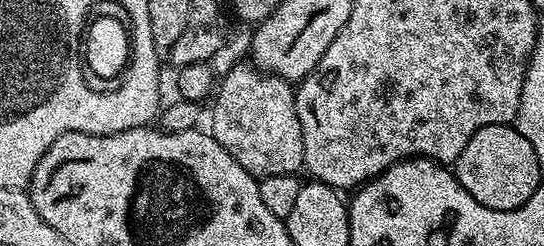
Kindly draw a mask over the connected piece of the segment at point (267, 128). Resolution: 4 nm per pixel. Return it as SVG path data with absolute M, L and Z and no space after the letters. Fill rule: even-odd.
M250 63L238 65L217 86L209 132L254 177L297 174L304 165L304 139L294 106L295 92L295 86L283 77L263 73Z

